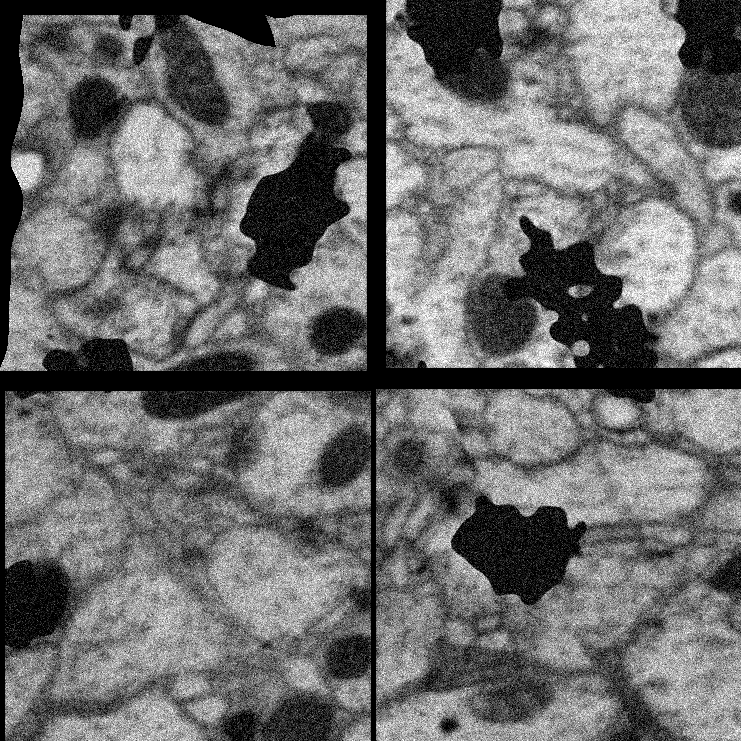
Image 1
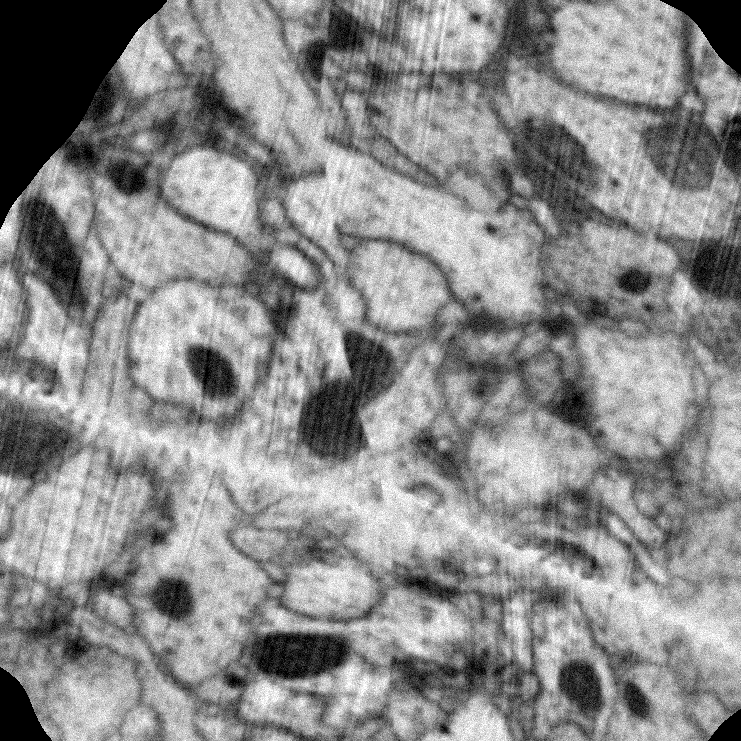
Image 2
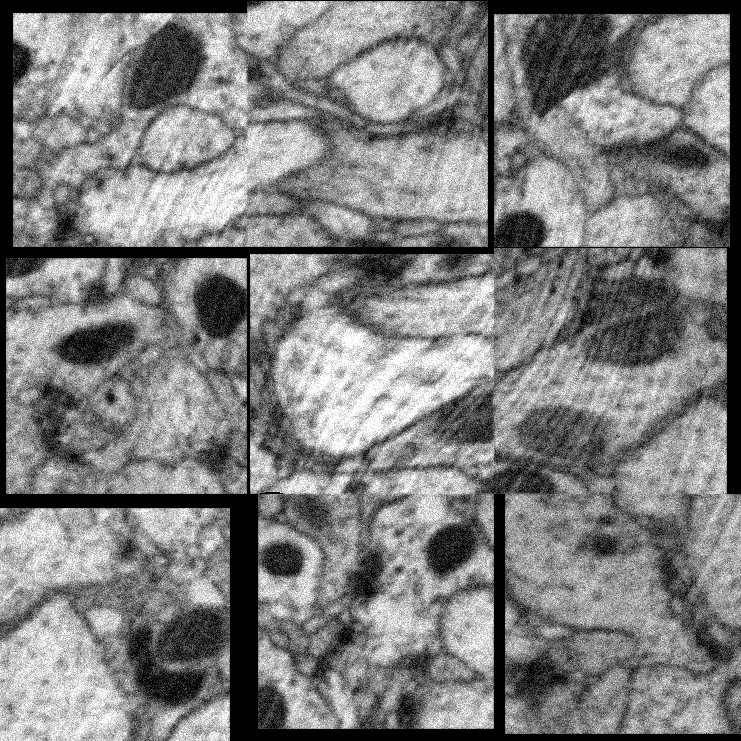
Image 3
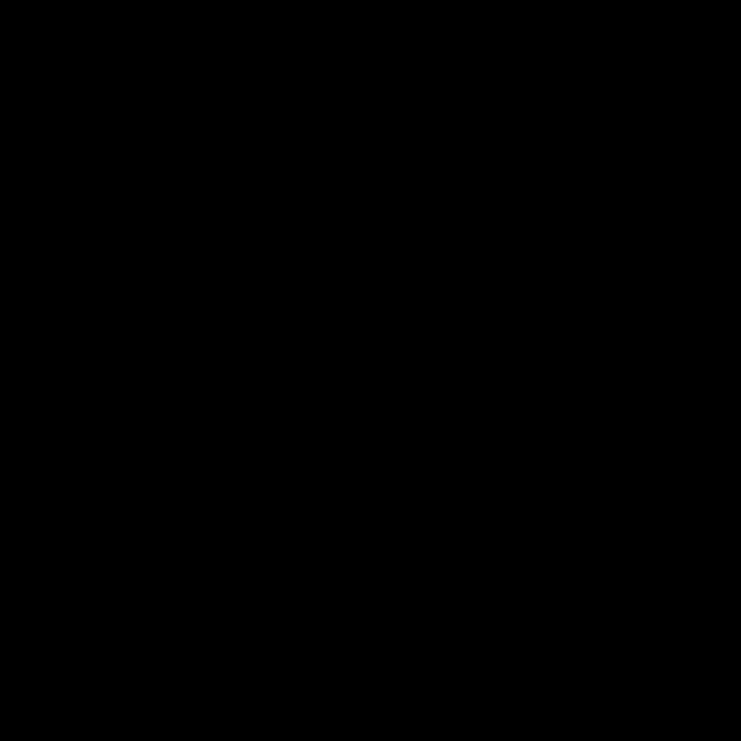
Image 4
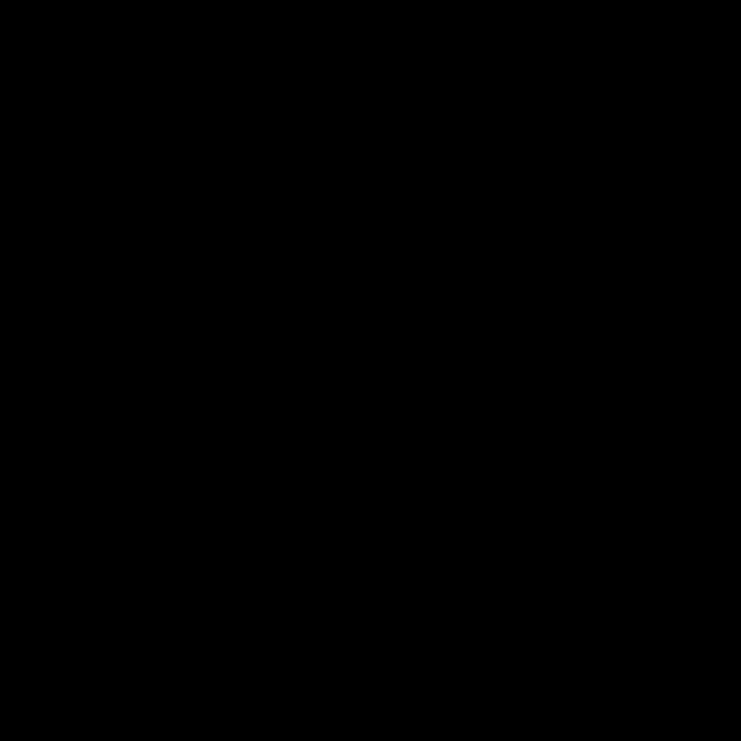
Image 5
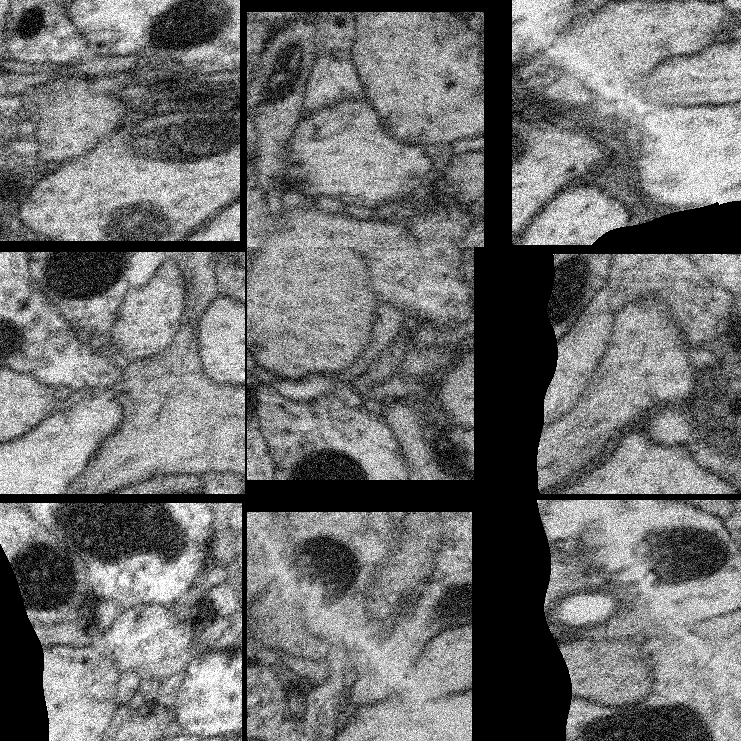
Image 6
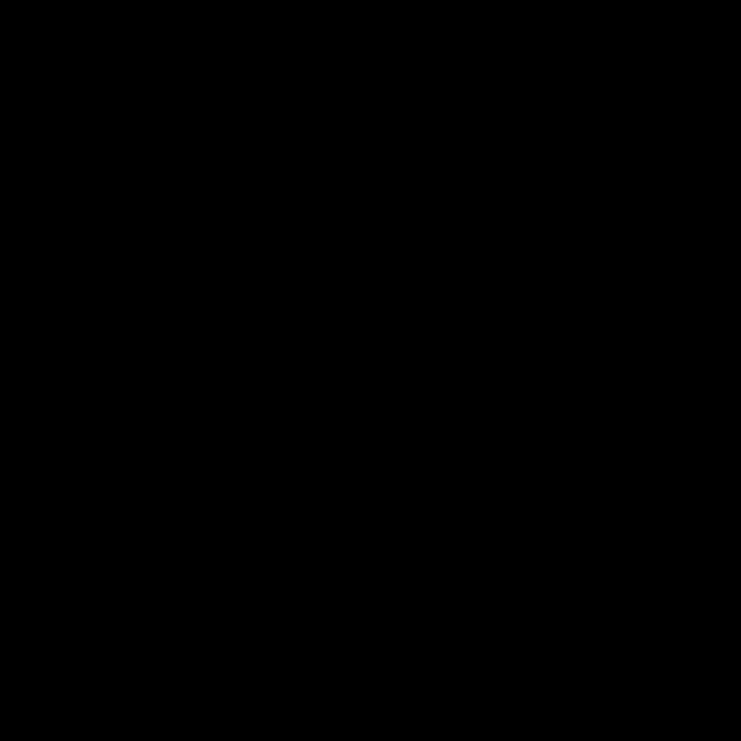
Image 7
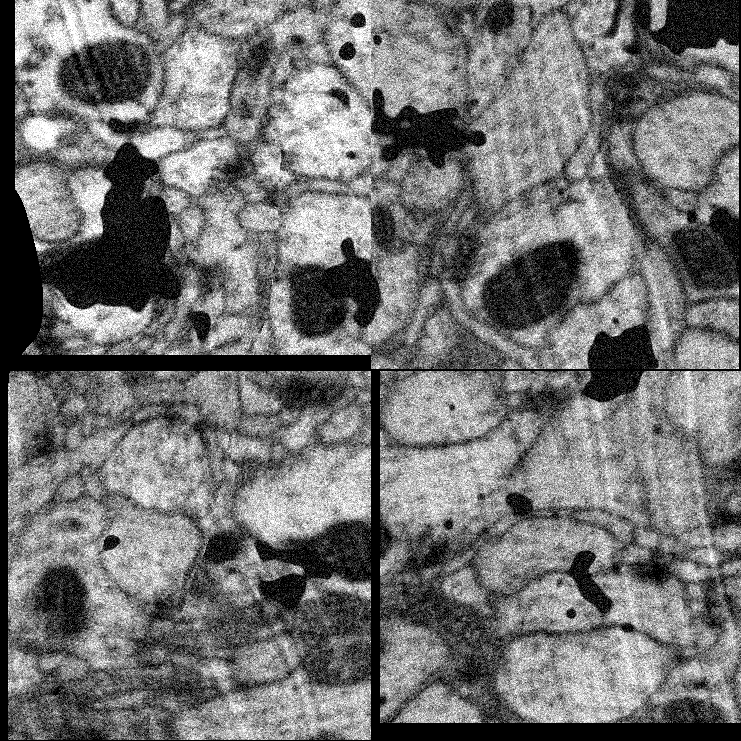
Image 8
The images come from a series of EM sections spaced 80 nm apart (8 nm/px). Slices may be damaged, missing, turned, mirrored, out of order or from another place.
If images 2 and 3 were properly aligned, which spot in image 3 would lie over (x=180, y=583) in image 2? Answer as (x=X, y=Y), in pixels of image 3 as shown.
(x=612, y=565)

